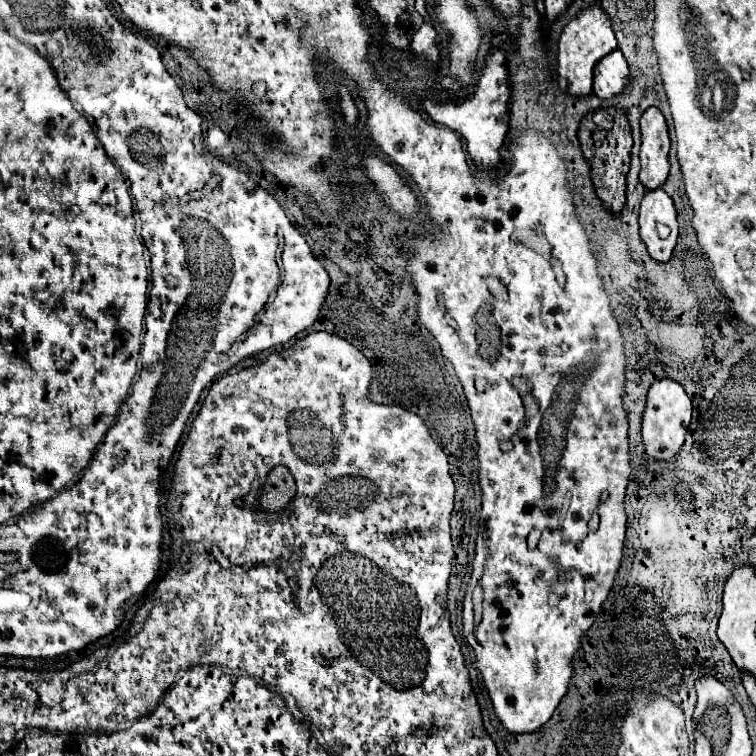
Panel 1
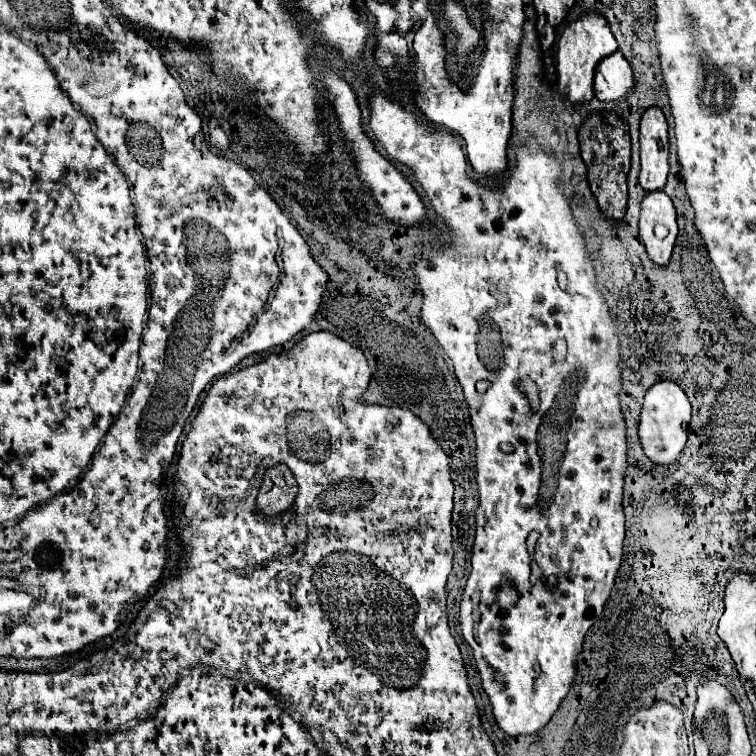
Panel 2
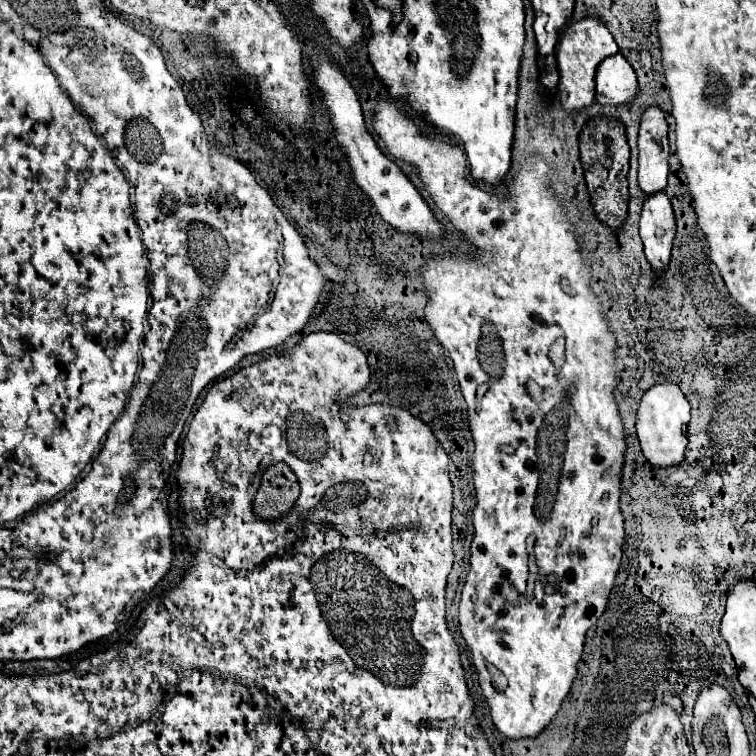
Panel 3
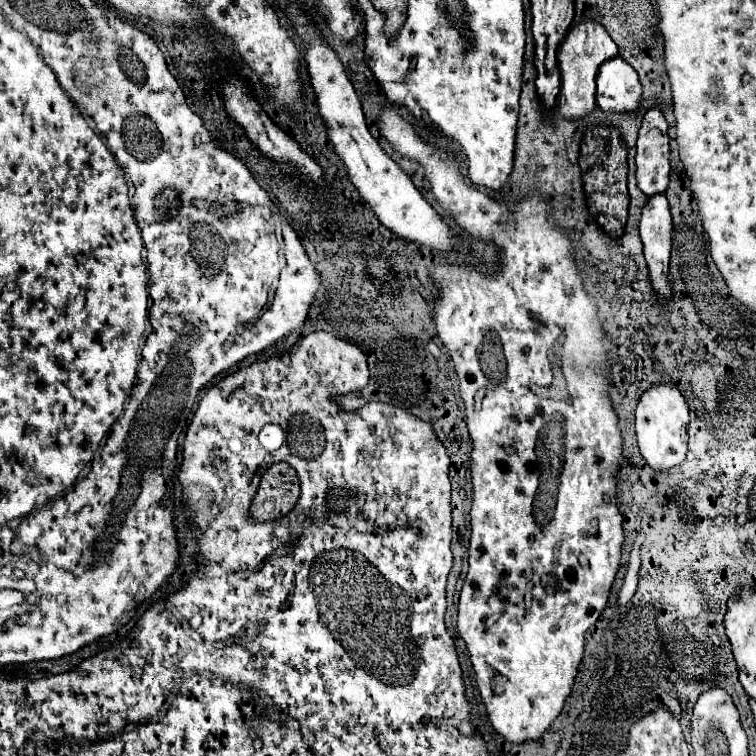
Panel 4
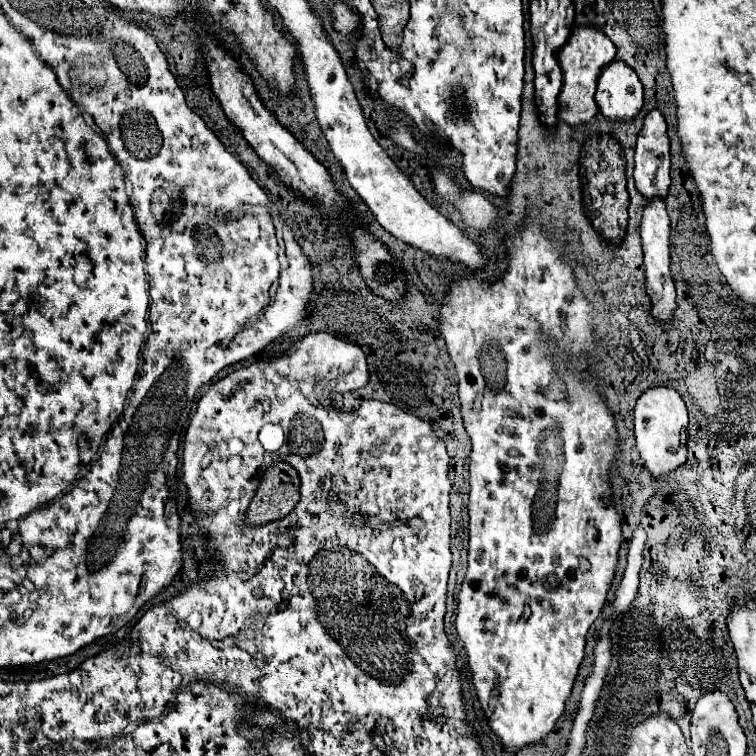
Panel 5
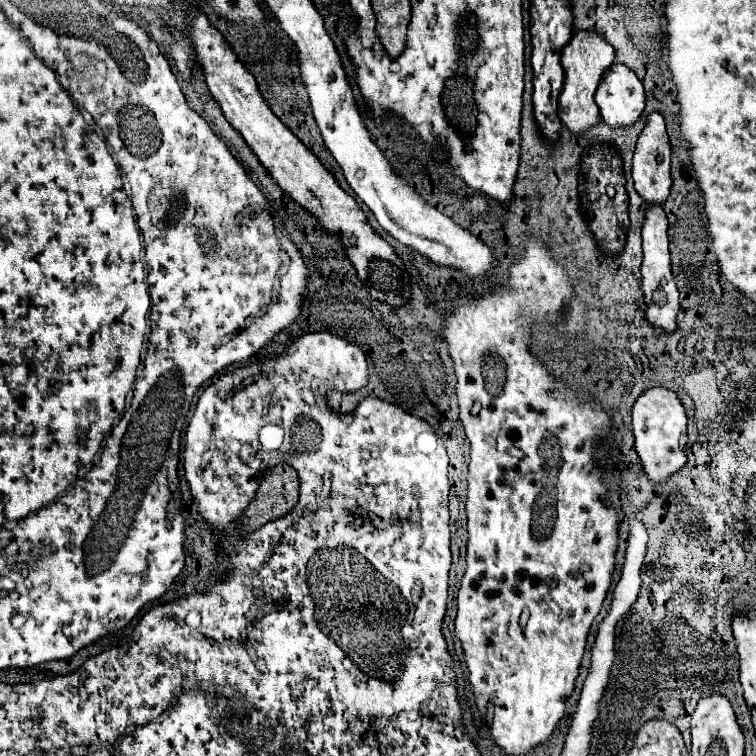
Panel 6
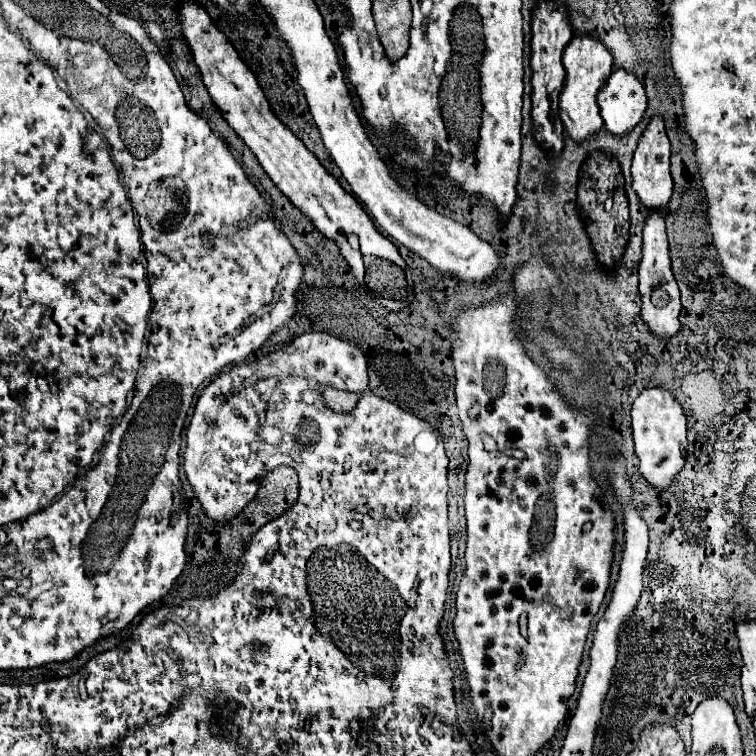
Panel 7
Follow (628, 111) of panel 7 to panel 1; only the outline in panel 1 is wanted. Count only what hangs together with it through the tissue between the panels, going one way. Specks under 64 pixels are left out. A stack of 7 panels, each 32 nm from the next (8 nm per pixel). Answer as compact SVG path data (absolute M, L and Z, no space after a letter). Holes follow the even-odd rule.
M620 50L604 56L594 66L594 94L602 100L620 94L630 82L630 70Z

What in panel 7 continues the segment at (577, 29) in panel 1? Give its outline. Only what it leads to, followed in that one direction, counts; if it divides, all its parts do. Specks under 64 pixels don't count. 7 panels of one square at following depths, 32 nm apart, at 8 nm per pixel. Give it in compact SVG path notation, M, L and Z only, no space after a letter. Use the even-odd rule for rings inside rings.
M576 34L564 48L562 64L566 70L566 80L560 94L560 120L572 140L588 140L604 126L596 94L612 72L612 52L594 36Z

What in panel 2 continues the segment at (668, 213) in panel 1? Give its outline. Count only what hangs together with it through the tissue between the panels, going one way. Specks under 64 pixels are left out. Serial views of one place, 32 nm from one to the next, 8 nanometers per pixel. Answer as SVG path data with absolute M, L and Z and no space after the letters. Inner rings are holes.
M662 190L648 192L640 210L640 238L650 260L666 266L672 256L676 236L678 224L672 200Z

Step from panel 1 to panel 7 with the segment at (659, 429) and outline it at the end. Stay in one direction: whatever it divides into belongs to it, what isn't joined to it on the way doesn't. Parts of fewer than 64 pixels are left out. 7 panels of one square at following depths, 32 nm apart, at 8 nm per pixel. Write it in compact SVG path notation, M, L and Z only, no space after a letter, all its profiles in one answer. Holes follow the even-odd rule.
M664 388L644 390L632 406L632 430L642 476L656 488L664 490L686 462L686 416L674 394Z

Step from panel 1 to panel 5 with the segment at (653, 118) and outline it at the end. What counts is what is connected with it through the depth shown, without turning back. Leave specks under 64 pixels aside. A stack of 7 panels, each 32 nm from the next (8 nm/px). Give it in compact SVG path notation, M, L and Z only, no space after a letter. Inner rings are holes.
M652 110L646 114L644 118L644 126L638 134L638 142L636 142L636 168L634 168L634 180L636 180L636 188L642 196L656 198L656 196L666 196L668 194L668 186L670 186L670 138L666 134L666 120L660 114L660 110Z

